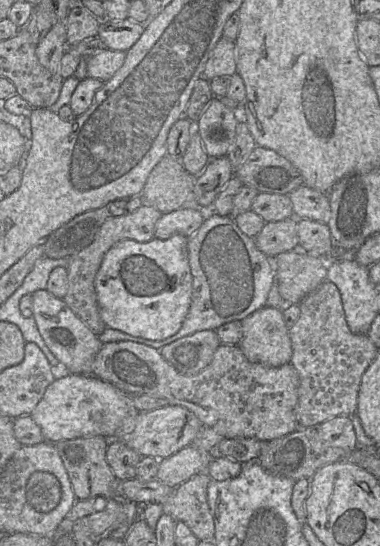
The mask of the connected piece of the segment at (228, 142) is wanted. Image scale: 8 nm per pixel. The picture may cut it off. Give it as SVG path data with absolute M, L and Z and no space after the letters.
M214 96L197 122L194 122L204 149L211 159L227 156L235 140L237 124L233 110Z

